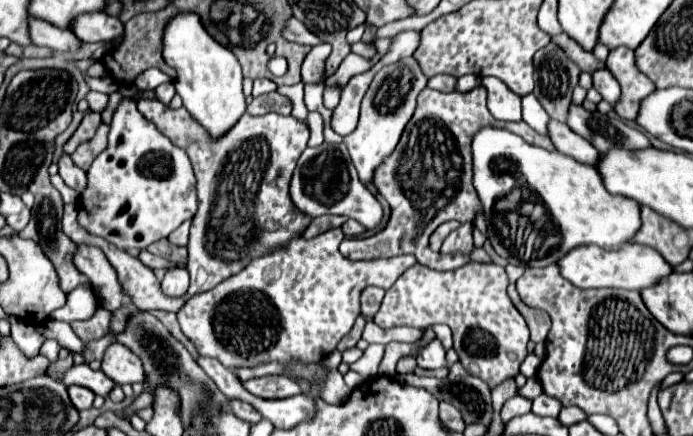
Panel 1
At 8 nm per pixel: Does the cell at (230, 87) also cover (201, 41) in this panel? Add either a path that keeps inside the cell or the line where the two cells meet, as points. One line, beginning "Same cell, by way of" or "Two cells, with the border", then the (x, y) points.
Same cell, by way of (221, 62)

